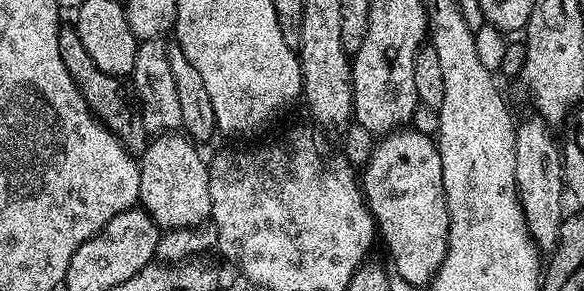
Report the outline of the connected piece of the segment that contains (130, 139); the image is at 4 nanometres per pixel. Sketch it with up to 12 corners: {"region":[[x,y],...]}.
{"region":[[76,26],[59,57],[94,117],[129,150],[147,132],[126,80],[91,61]]}

